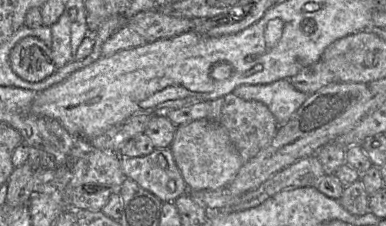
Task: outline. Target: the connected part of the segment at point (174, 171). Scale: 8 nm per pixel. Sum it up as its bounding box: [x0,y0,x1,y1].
[120,148,188,203]

